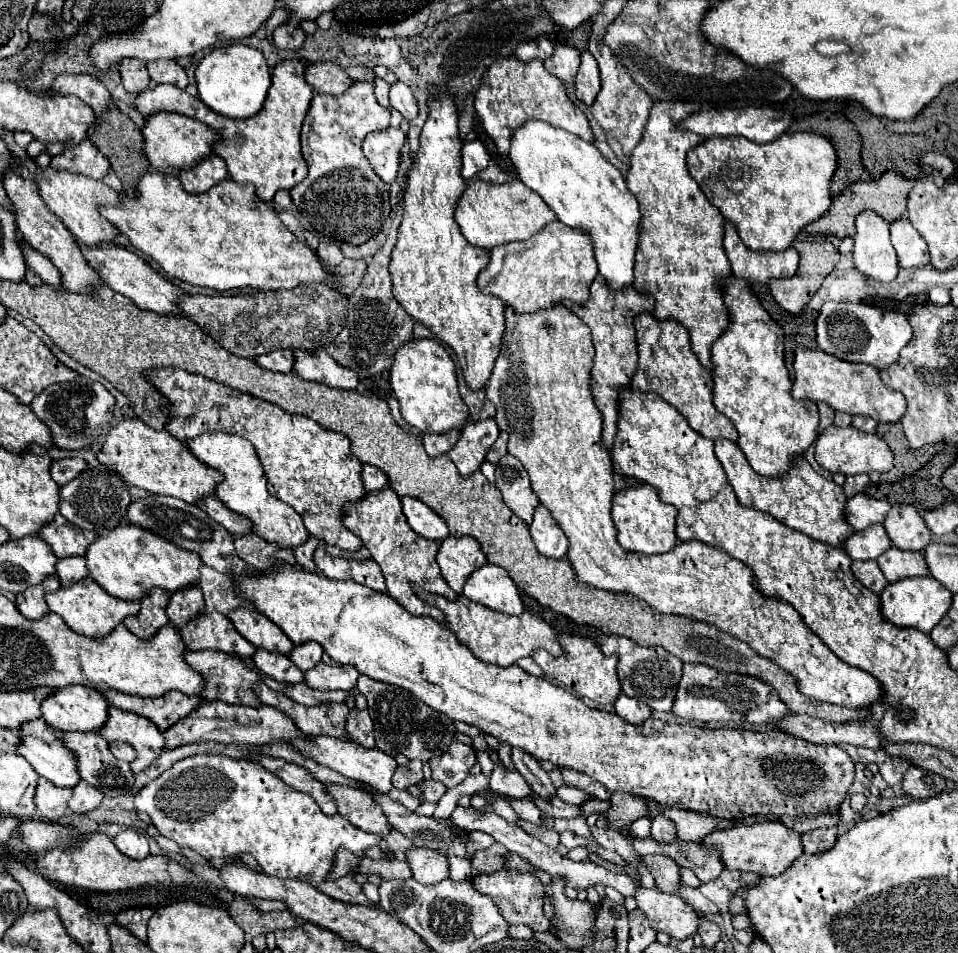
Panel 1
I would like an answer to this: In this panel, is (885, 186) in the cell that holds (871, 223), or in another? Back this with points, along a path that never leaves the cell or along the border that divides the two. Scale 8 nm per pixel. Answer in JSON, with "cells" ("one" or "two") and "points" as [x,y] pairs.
{"cells":"two","points":[[854,237],[857,216],[865,210],[876,212],[883,220],[890,223]]}

